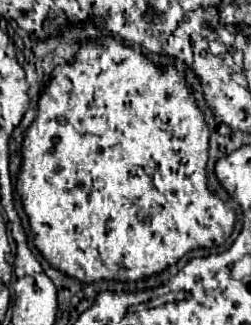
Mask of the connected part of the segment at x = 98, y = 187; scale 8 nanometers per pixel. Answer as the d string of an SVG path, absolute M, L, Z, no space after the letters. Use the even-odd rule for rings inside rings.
M107 37L103 39L101 43L85 43L81 45L79 53L77 53L77 63L71 63L71 65L63 65L63 67L55 67L53 71L53 77L49 81L49 85L45 87L41 99L39 99L39 111L37 111L37 117L35 121L31 123L29 131L25 131L25 155L23 155L23 165L21 165L21 173L19 173L19 179L17 179L17 193L21 195L21 201L23 201L23 209L29 217L29 225L31 225L31 231L33 231L33 243L35 247L43 253L43 257L51 263L51 267L71 275L71 277L77 277L79 281L85 281L85 283L91 283L91 281L99 281L99 279L119 279L119 281L139 281L139 279L145 279L153 273L159 273L163 271L165 267L177 263L185 253L193 251L193 249L201 249L201 247L219 247L225 243L225 239L233 233L233 227L235 227L235 211L223 203L219 197L215 197L209 187L207 187L207 175L205 175L205 165L207 165L207 153L209 153L209 129L205 125L205 119L203 119L203 113L199 111L187 83L185 83L185 77L175 69L175 67L167 67L167 71L161 71L153 61L149 61L147 57L143 57L141 53L137 53L135 49L131 47L125 47L123 43ZM59 117L65 119L65 123L59 123Z

